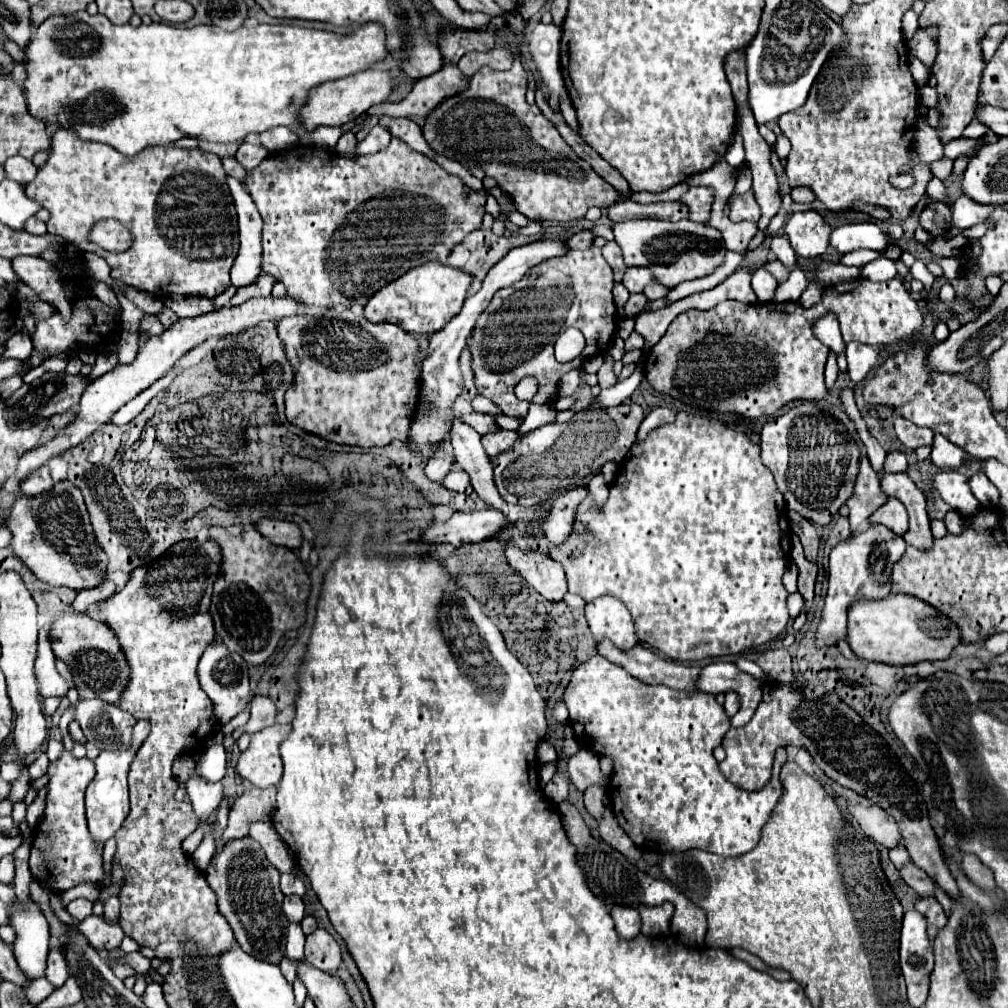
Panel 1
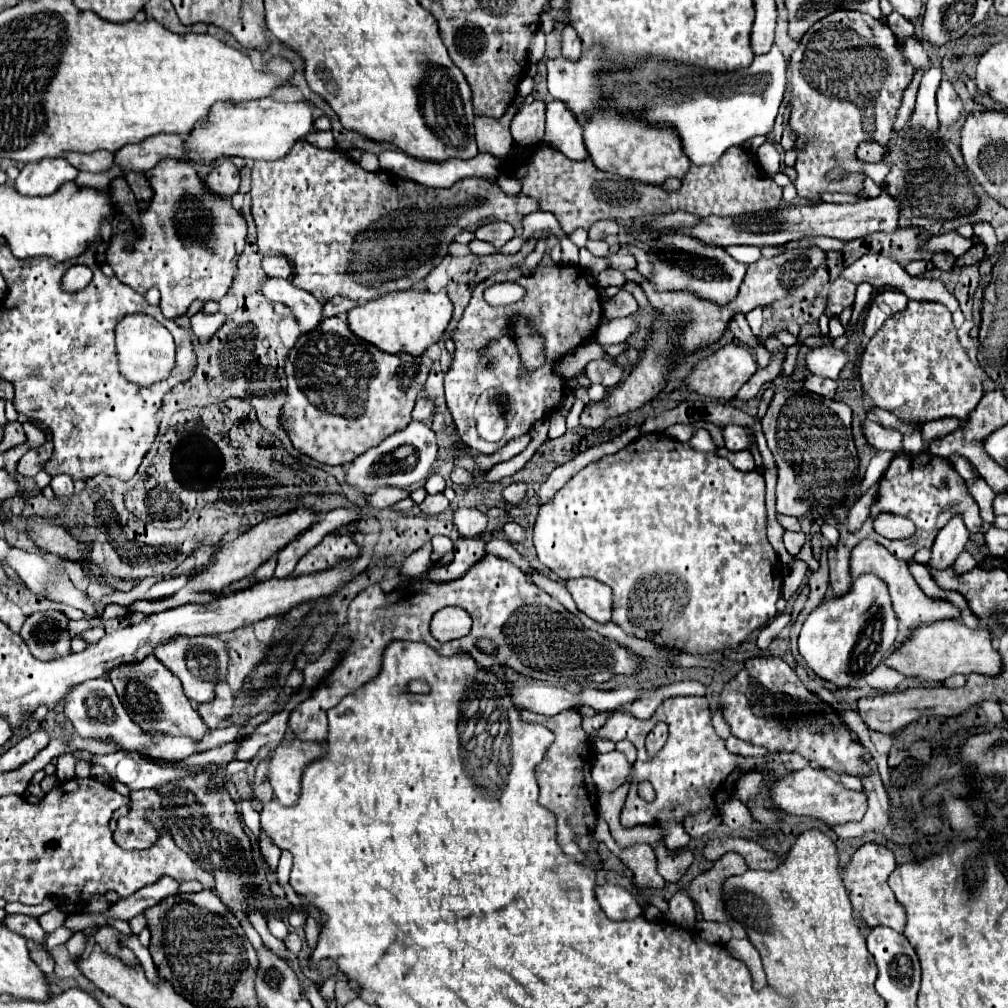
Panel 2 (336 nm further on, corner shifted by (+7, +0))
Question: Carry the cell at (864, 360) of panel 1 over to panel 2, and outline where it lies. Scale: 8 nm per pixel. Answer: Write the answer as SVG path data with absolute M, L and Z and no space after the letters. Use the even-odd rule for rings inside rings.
M820 346L820 348L812 348L806 358L806 370L822 376L822 378L832 378L836 380L840 370L846 364L846 354L842 350L836 350L834 346Z

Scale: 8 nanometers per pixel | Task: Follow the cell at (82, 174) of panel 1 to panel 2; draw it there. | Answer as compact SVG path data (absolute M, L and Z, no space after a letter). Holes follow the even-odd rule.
M174 158L160 160L150 172L148 172L150 186L154 190L154 200L140 214L144 224L144 236L138 236L136 232L116 236L110 242L110 248L106 250L106 262L112 266L116 278L130 286L138 294L146 294L150 288L160 290L160 310L166 318L178 318L182 316L188 306L194 300L222 300L224 294L230 288L232 276L236 272L236 262L240 252L244 250L246 240L246 220L238 210L234 210L232 202L220 196L212 196L204 182L196 176L192 164L180 162Z

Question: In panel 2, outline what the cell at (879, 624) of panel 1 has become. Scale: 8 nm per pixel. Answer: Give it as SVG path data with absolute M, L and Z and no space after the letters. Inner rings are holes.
M940 620L934 624L920 624L916 630L912 630L912 638L908 638L884 662L886 666L898 670L904 676L920 676L934 682L944 682L954 674L996 676L996 672L1000 672L1000 654L996 652L988 628L984 626L968 628L960 620Z

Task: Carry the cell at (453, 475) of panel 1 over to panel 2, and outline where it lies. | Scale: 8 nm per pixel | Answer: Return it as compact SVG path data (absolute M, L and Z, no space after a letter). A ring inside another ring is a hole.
M436 494L436 496L426 496L426 500L420 504L420 510L424 514L440 514L450 506L450 502L446 500L444 494Z

